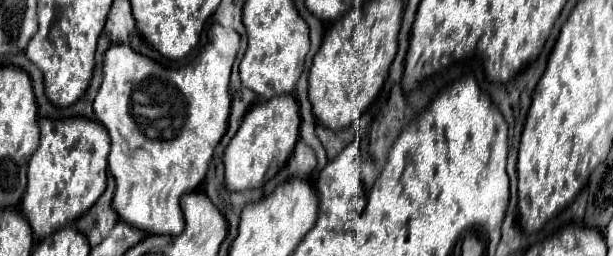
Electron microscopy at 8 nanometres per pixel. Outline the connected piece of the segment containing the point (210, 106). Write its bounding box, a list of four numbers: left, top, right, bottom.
[94,23,240,235]

